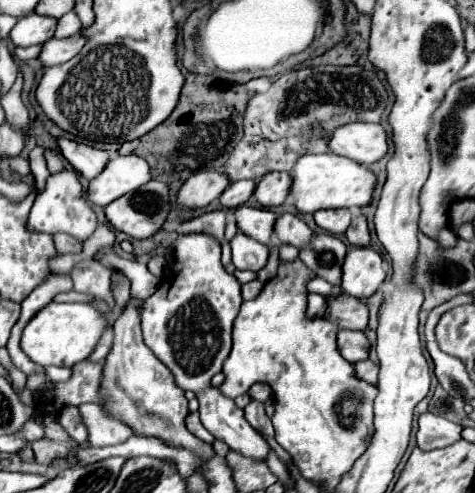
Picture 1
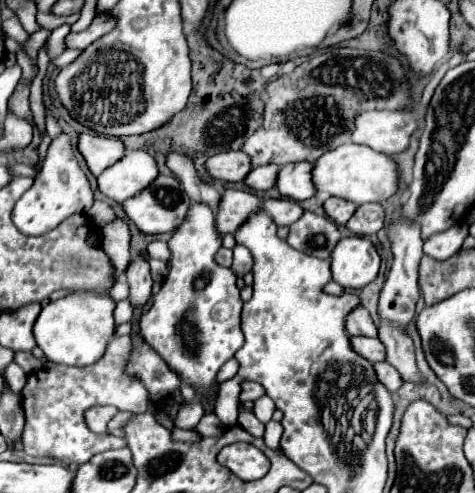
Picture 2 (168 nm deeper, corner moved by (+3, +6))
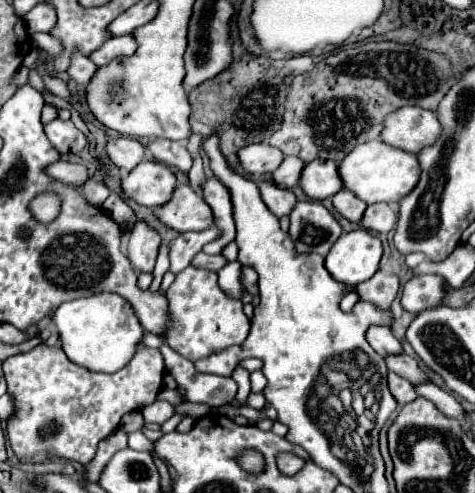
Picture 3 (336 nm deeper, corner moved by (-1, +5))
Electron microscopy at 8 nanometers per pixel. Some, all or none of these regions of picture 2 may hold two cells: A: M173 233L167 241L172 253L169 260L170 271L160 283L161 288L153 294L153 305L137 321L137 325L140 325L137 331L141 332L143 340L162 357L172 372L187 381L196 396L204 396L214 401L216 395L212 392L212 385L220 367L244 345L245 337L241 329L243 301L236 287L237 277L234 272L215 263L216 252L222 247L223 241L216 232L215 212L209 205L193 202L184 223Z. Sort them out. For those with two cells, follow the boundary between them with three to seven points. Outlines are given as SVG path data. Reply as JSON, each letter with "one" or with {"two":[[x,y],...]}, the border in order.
{"A":"one"}

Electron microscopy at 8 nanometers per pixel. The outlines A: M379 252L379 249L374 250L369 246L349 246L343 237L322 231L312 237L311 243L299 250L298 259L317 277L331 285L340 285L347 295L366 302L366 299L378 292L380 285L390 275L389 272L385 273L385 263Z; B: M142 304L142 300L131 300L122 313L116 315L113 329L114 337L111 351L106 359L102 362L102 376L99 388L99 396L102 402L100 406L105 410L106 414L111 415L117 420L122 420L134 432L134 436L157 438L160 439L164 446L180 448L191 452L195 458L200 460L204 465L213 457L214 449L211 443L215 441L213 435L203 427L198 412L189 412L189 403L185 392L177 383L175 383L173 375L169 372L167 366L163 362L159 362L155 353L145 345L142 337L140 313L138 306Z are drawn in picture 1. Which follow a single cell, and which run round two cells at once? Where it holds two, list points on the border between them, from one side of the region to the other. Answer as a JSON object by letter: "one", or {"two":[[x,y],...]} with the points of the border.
{"A":{"two":[[349,246],[342,263],[340,285]]},"B":{"two":[[189,412],[185,418],[185,426],[196,437],[210,444]]}}

